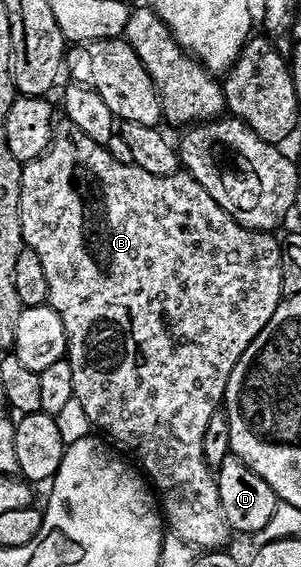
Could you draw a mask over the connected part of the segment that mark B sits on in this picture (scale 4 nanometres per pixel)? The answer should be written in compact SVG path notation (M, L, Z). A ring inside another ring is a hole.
M66 118L53 127L48 151L24 164L20 217L24 243L34 250L34 254L38 254L46 274L48 304L60 315L66 330L66 359L74 374L74 399L80 403L82 410L86 410L89 425L93 429L101 428L96 430L109 441L117 440L126 451L133 452L140 459L139 467L158 497L167 531L196 550L216 550L227 545L224 543L230 537L230 529L220 509L213 469L204 460L202 438L206 438L206 425L210 423L210 418L221 407L230 370L234 370L238 358L242 358L242 350L250 346L258 330L270 322L282 299L280 240L272 237L273 233L268 230L243 228L234 217L226 214L226 210L222 210L222 206L218 206L218 202L214 202L214 198L210 198L208 191L193 178L191 172L177 170L169 176L159 176L142 170L134 163L118 162L105 145L94 142L94 138L86 138L86 134L82 134L82 130Z

